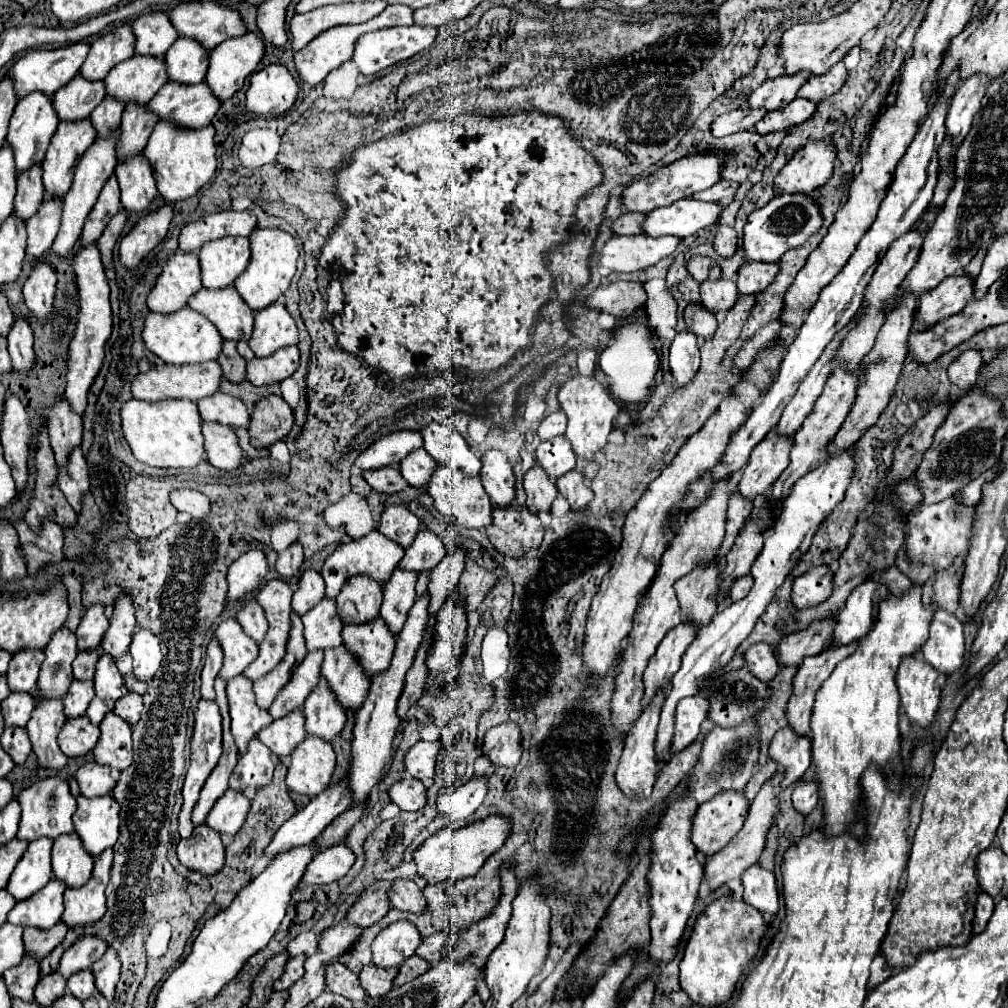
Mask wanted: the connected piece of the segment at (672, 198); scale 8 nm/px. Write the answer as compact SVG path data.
M724 150L680 158L672 164L656 170L654 174L646 176L646 178L640 178L640 180L632 182L630 186L626 186L624 192L622 192L622 204L630 212L644 212L646 214L654 208L674 204L682 198L690 198L694 192L702 192L702 190L714 186L720 180L720 170L722 170L724 158L726 158Z

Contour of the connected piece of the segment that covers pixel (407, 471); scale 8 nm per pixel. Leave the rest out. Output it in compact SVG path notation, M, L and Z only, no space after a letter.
M418 448L410 452L402 462L400 462L400 472L408 480L410 486L426 486L432 468L436 466L436 460L430 458L430 454L424 448Z

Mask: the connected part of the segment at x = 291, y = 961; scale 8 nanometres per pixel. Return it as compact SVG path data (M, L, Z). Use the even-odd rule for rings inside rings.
M306 956L288 958L282 976L274 982L274 990L288 990L290 984L294 984L296 980L300 980L304 976L304 960L306 960Z

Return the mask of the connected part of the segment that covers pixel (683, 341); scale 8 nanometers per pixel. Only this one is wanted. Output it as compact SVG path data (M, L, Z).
M680 330L670 344L670 368L680 386L688 384L700 366L700 352L696 344L696 334L690 330Z

